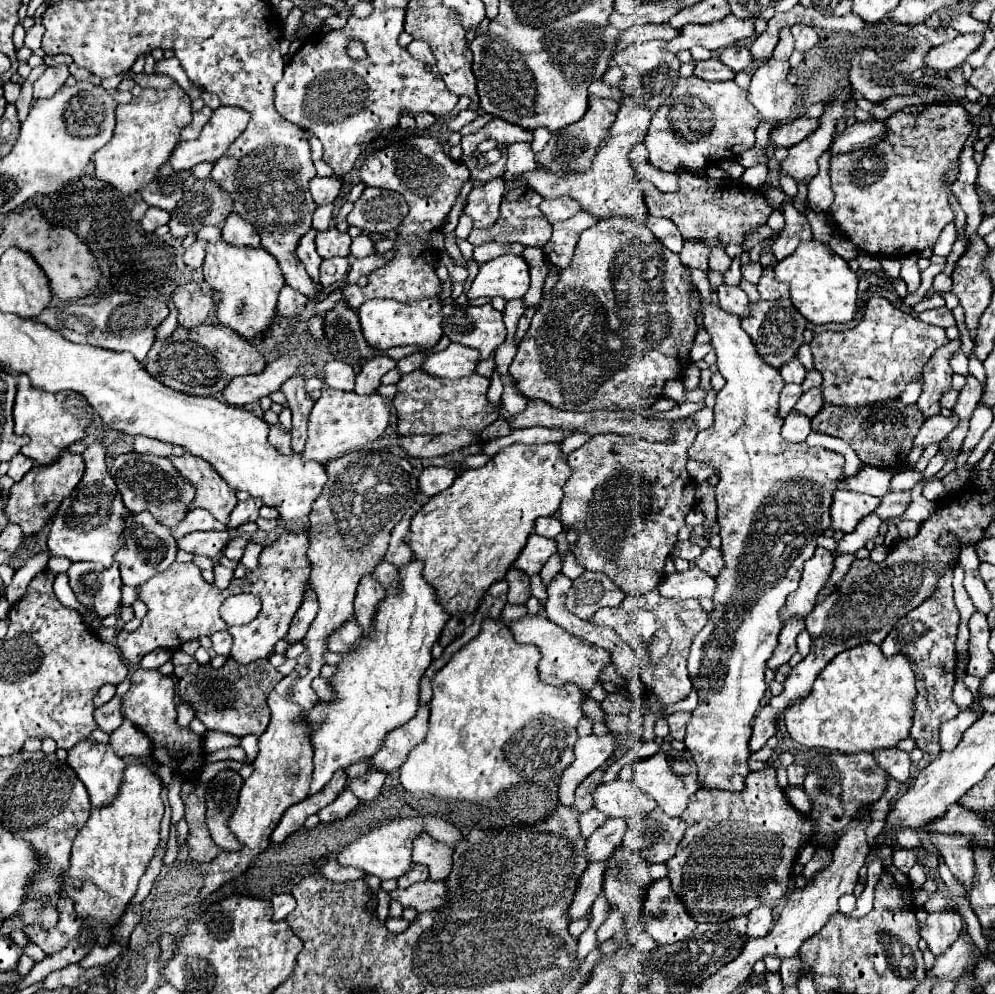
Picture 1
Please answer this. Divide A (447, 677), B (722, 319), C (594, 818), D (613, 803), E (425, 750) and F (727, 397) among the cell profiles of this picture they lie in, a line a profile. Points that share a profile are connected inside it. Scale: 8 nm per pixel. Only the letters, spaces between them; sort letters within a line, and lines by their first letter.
A E
B F
C
D

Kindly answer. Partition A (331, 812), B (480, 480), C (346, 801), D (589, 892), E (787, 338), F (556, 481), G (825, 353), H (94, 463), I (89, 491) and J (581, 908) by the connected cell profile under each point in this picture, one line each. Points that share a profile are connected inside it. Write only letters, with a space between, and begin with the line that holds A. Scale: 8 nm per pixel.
A C
B F
D J
E
G
H I

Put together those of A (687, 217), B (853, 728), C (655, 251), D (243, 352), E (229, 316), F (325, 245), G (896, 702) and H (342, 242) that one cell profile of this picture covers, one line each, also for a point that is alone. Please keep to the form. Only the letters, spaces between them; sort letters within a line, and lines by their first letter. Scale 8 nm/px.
A
B G
C
D
E
F H

